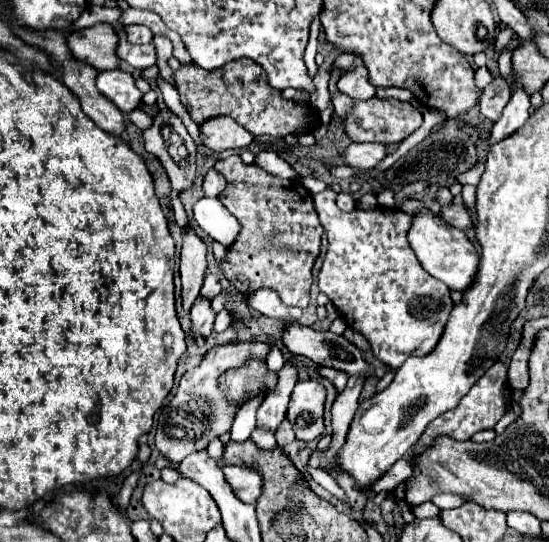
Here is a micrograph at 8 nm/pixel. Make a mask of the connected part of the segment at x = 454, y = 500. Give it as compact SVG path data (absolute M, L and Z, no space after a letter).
M439 495L439 497L433 497L433 503L435 503L439 509L453 509L453 507L463 505L465 501L463 501L461 497L455 497L455 495Z

